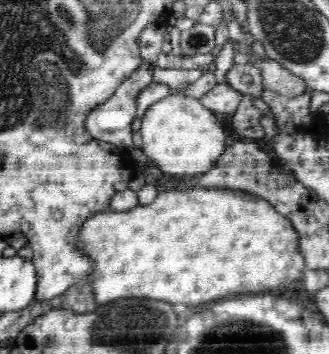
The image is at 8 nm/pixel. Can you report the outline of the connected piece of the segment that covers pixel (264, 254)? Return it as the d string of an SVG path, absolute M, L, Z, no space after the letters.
M176 188L170 192L162 192L151 204L146 206L137 205L125 211L104 211L96 213L82 223L77 233L77 242L74 244L77 252L81 256L86 256L93 264L93 271L87 276L87 282L93 289L93 296L98 305L108 304L116 298L134 298L134 296L152 296L156 300L166 300L172 304L202 304L208 300L218 300L218 298L228 298L234 294L250 294L250 292L266 292L270 288L289 284L299 279L303 279L306 270L305 260L299 252L299 236L290 222L289 218L279 214L272 204L266 200L242 190L232 190L231 188Z

